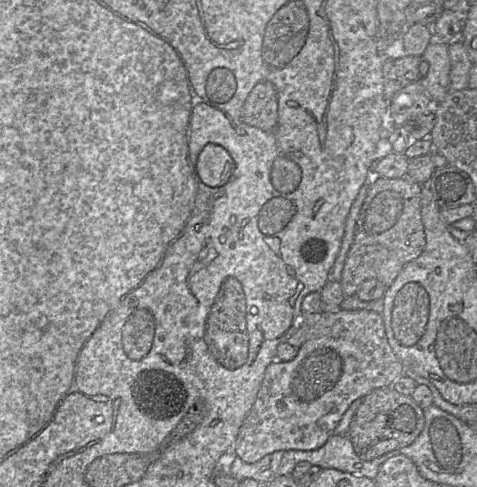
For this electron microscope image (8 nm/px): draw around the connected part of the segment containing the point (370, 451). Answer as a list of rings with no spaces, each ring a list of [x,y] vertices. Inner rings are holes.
[[[393,387],[374,389],[359,399],[363,399],[363,401],[351,421],[348,437],[356,454],[363,461],[373,460],[412,444],[425,426],[423,409],[411,395],[399,393]]]

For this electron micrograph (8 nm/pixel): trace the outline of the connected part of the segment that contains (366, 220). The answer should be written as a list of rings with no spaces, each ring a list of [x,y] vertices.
[[[407,177],[370,179],[340,280],[345,297],[355,295],[359,286],[371,278],[389,287],[403,267],[421,255],[426,245],[421,192],[422,185]]]

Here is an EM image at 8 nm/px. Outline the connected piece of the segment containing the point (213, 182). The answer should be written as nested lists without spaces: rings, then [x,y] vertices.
[[[216,143],[206,144],[196,160],[199,178],[208,186],[223,186],[233,171],[233,159],[230,153]]]

